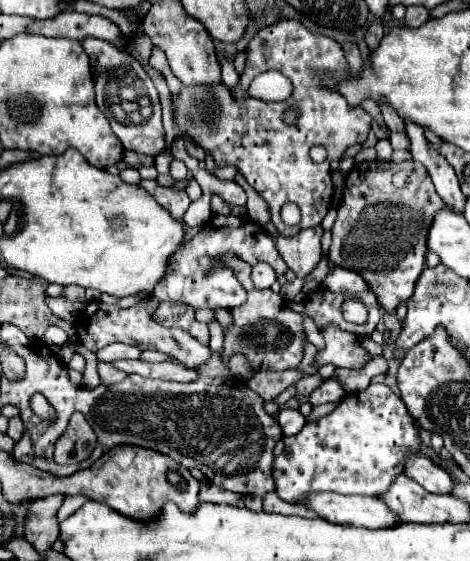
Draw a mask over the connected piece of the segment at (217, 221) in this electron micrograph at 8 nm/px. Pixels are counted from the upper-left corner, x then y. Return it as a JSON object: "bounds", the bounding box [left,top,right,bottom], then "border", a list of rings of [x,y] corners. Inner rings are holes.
{"bounds":[153,214,287,310],"border":[[[213,214],[211,220],[203,226],[203,230],[195,238],[191,238],[187,244],[183,244],[179,252],[175,252],[175,256],[171,256],[171,260],[167,262],[167,272],[163,280],[159,280],[159,284],[155,286],[153,294],[161,302],[181,302],[181,304],[189,304],[191,308],[211,308],[211,310],[227,308],[229,310],[243,304],[243,288],[235,280],[235,272],[231,272],[227,264],[217,264],[217,260],[223,258],[227,252],[233,252],[235,256],[239,256],[251,266],[258,262],[273,264],[277,276],[285,274],[287,270],[285,260],[275,250],[275,242],[269,238],[262,226],[237,216]]]}

